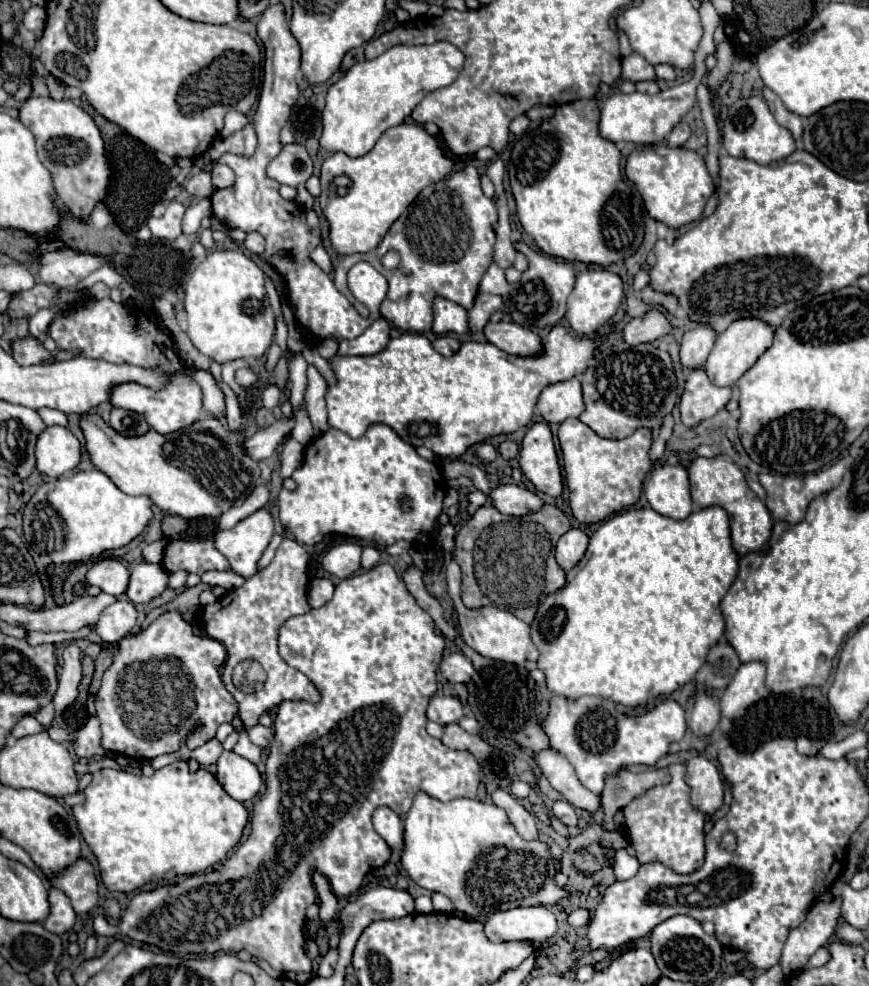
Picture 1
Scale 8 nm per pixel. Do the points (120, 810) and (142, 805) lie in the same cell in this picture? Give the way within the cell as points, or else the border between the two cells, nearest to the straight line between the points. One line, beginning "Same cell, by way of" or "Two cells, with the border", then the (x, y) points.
Same cell, by way of (135, 809)

